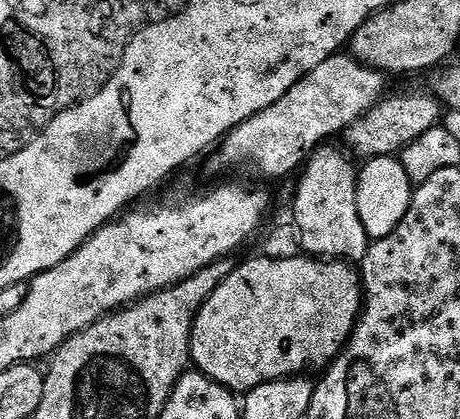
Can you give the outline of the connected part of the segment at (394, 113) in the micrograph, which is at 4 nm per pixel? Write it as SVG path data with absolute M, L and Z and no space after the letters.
M432 94L391 95L382 98L380 103L375 104L368 113L359 117L359 121L355 121L344 131L343 139L349 142L348 150L354 156L361 155L362 160L388 155L400 156L405 147L442 122L443 108Z

